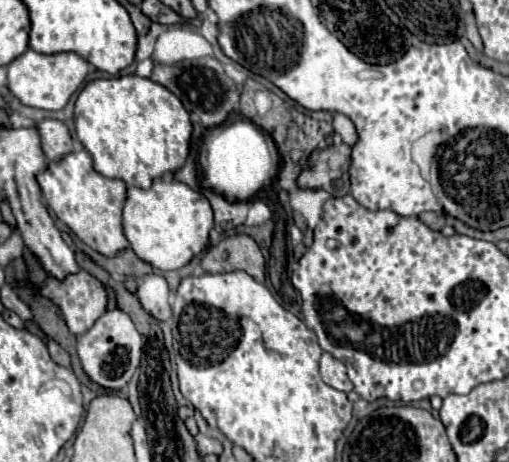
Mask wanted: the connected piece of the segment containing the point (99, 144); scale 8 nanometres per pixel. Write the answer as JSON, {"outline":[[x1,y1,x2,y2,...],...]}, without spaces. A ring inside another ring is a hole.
{"outline":[[136,75,90,81,76,99,74,125,76,125,78,139,82,141,84,149,92,155,94,169,100,175,122,179,126,185,134,185,140,189,150,189,156,177,162,177,168,171,174,173,176,169,180,169,190,151,192,123,180,99,172,95,166,87]]}

